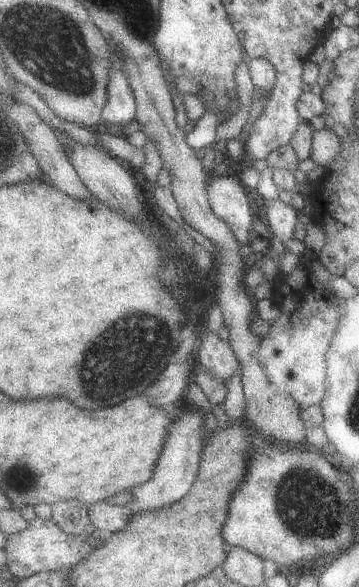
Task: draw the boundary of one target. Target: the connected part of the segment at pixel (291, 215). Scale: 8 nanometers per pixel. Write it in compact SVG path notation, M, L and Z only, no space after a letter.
M282 200L266 201L266 220L271 234L285 245L287 240L294 239L294 230L298 224L298 212L293 206L284 204Z

